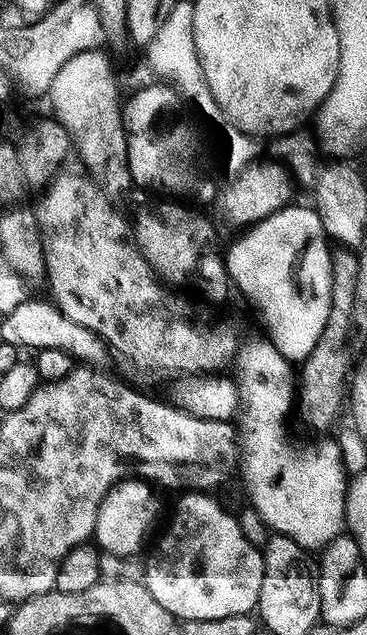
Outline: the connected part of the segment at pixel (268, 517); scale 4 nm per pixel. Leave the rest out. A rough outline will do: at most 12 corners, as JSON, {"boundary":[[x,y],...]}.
{"boundary":[[267,336],[241,344],[247,500],[320,551],[345,532],[338,441],[296,449],[298,373]]}

